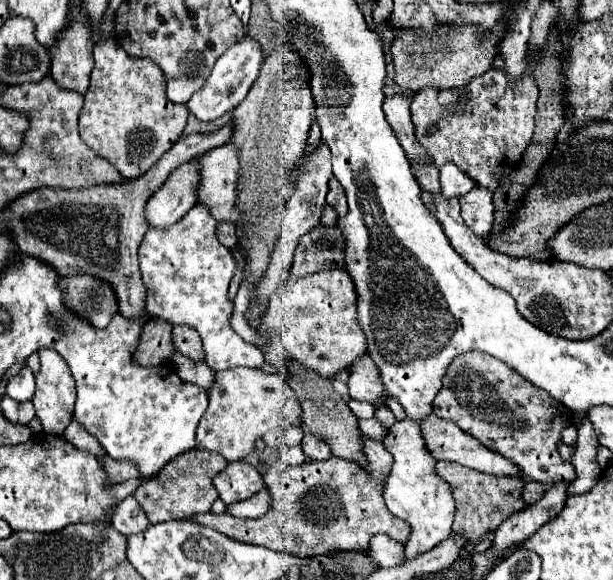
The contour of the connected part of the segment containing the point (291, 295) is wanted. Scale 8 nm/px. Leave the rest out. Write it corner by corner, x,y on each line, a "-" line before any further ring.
333,269
333,271
319,271
307,277
291,277
279,285
279,289
271,297
271,305
261,317
259,329
261,333
269,333
277,337
283,345
283,349
289,353
289,357
297,363
301,363
305,369
315,371
327,379
333,379
339,371
347,369
357,355
367,353
365,347
365,333
361,331
361,325
357,323
357,293
355,285
349,279
349,273
345,269

